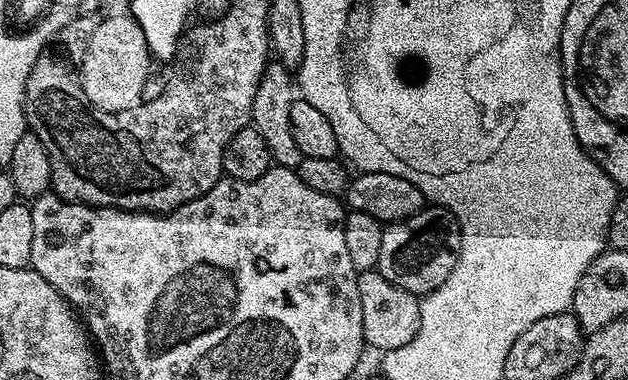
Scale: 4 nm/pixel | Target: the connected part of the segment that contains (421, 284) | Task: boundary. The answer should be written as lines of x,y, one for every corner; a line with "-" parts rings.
428,204
414,216
384,226
382,252
378,255
376,269
386,276
386,280
390,280
390,284
398,284
398,288
406,288
406,292
423,296
434,292
434,288
450,276
458,255
458,220
446,207

